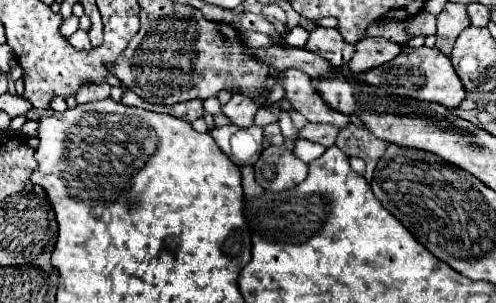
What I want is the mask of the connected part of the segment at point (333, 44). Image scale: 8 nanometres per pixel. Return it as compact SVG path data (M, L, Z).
M321 26L311 32L305 48L327 58L335 66L345 66L355 52L355 46L343 42L343 36L337 32L337 28L321 28Z

